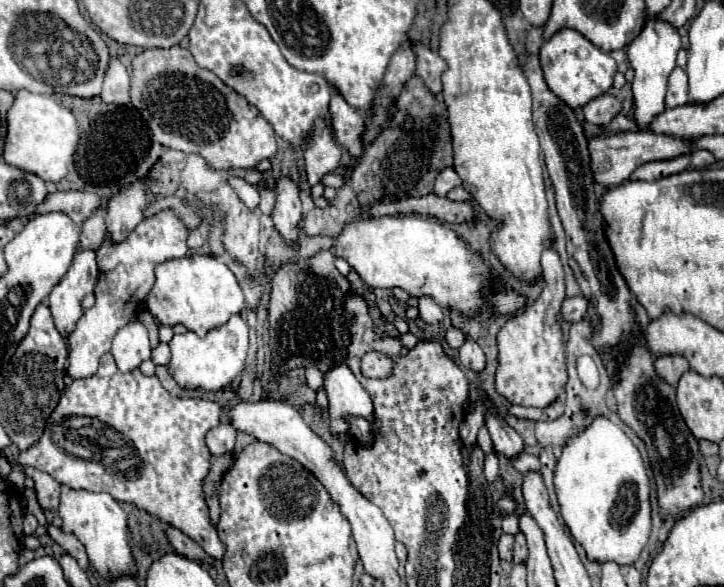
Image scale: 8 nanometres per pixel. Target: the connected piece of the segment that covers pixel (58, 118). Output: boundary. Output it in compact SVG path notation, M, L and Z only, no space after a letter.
M18 90L16 102L8 112L8 122L4 160L10 166L22 168L24 172L34 172L44 182L60 182L68 174L68 166L72 164L80 138L74 114L52 96Z

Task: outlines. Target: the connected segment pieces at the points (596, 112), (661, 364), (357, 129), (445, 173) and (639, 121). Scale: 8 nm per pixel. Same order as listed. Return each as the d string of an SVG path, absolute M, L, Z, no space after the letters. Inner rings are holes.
M602 94L594 100L590 100L590 104L586 104L582 108L582 116L586 122L594 124L594 126L606 126L610 124L610 120L620 112L620 100L610 96L610 94Z
M660 356L654 360L654 370L658 372L658 376L662 376L662 380L672 386L678 384L680 376L688 372L688 368L688 360L682 356Z
M332 88L332 98L330 98L330 126L334 128L336 140L346 146L350 156L360 162L364 154L364 144L362 144L362 132L366 130L366 122L360 110L352 108L342 94Z
M446 168L446 170L442 170L442 172L436 176L434 194L436 194L436 196L446 196L448 190L452 190L454 186L460 186L460 184L462 184L460 176L458 176L452 168Z
M648 18L640 36L628 46L628 62L630 62L630 68L634 68L632 94L634 94L634 122L638 130L646 132L652 120L666 110L666 104L664 104L666 84L668 84L668 74L676 66L678 50L680 50L678 30L662 22L660 18Z

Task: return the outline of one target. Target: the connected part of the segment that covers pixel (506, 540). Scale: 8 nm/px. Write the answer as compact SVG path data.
M502 534L500 540L498 540L498 554L500 554L500 560L512 562L512 546L514 546L514 536Z

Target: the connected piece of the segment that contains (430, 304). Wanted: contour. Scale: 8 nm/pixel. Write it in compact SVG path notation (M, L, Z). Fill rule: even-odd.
M430 296L420 298L418 310L420 310L420 318L428 324L438 324L442 320L442 308Z

